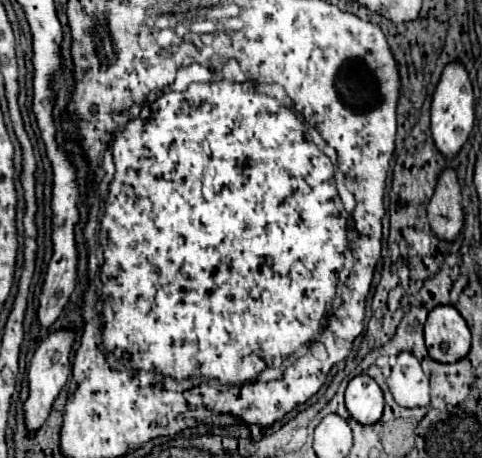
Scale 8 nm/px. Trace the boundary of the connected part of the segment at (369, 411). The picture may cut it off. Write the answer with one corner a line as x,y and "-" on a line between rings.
366,373
350,379
346,387
346,409
360,425
374,425
384,411
384,395
378,383

